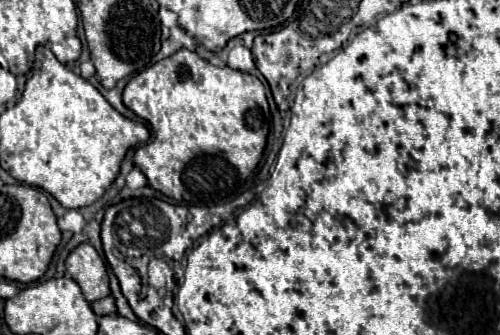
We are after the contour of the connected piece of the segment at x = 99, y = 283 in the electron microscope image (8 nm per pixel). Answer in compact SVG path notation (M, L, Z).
M80 243L66 259L66 271L80 285L88 303L110 295L110 279L102 257L90 243Z

